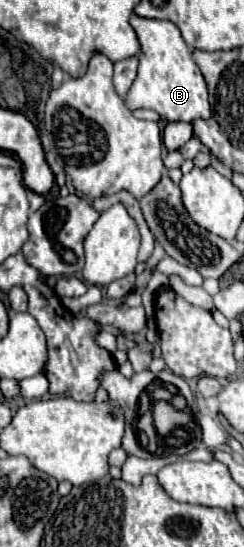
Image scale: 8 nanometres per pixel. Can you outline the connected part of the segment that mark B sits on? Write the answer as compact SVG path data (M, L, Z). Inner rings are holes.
M131 16L129 24L133 26L139 42L141 42L141 56L139 56L139 70L133 86L129 88L125 104L129 110L135 108L149 108L155 110L161 120L167 122L191 122L195 118L209 118L209 94L207 84L199 66L193 60L193 50L181 38L179 28L167 20L149 20Z

